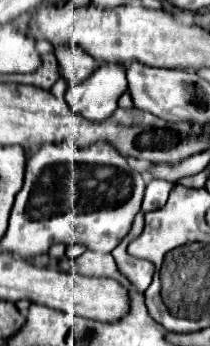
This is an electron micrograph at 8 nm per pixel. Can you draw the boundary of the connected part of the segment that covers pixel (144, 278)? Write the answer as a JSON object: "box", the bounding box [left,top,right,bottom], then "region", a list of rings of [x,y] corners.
{"box":[113,212,153,290],"region":[[[139,212],[133,220],[133,226],[129,230],[129,234],[121,240],[121,244],[117,244],[113,248],[113,258],[119,266],[119,270],[133,282],[133,286],[137,286],[137,290],[145,290],[149,284],[151,284],[151,278],[153,278],[153,262],[149,260],[143,260],[143,258],[133,258],[129,252],[127,252],[127,244],[139,236],[143,230],[143,212]]]}

